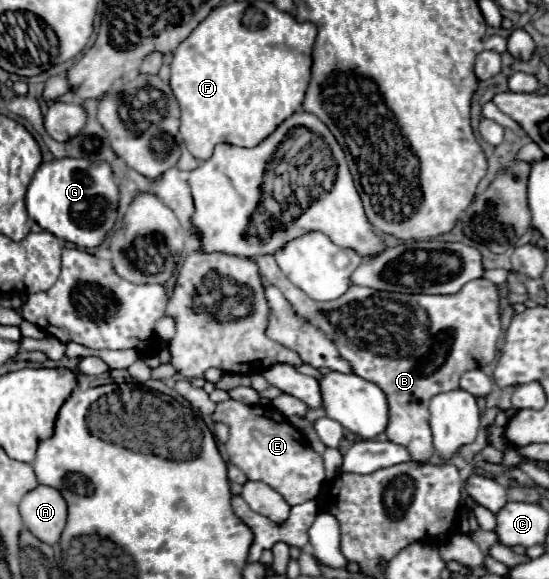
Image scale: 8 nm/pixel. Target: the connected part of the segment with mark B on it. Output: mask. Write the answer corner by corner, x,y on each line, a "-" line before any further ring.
272,255
258,257
256,259
260,273
266,283
276,285
286,301
292,305
296,315
314,327
318,327
340,351
340,355
352,365
354,373
366,381
376,383
388,397
390,405
390,423
386,429
386,435
392,443
404,445
412,457
412,461
426,463
430,455
434,455
434,443
430,433
430,413
428,403
436,393
452,391
458,387
458,381
462,373
468,369
480,369
482,365
490,363
496,355
496,341
500,337
500,299
496,285
488,279
470,281
464,285
456,297
440,297
440,295
402,295
402,293
388,293
388,291
376,291
360,285
352,285
344,297
328,303
312,301
302,289
296,289
280,273
280,267
276,265
276,259

